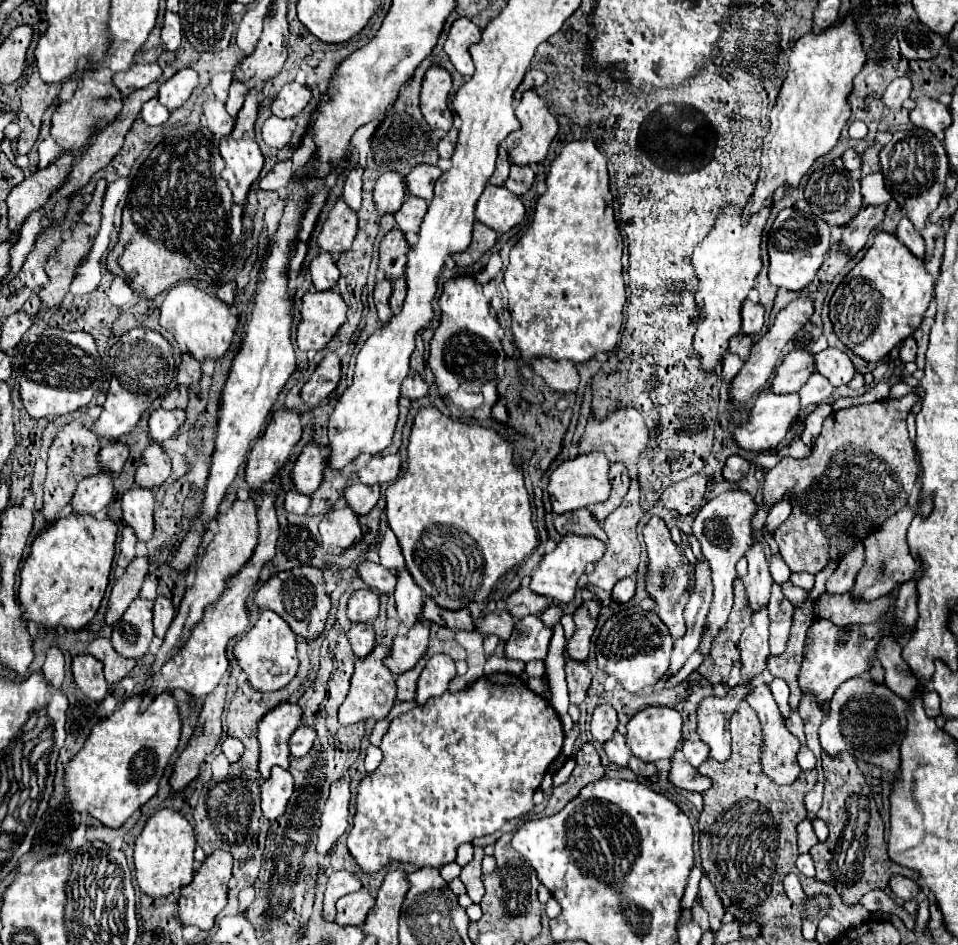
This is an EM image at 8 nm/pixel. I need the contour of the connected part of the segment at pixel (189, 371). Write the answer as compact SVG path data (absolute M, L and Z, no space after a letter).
M184 355L184 361L182 365L178 367L178 375L176 375L176 383L178 385L186 385L186 387L192 387L196 383L200 383L200 363L194 361L192 357Z

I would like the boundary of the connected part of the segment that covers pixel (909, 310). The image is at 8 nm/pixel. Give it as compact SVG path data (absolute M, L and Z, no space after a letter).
M878 231L860 263L842 279L830 299L830 321L838 339L864 361L884 359L902 339L912 335L934 297L934 277L896 235Z

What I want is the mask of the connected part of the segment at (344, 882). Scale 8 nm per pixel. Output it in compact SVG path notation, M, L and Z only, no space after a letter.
M334 871L330 873L326 893L324 893L324 919L334 921L336 917L336 901L348 893L354 893L362 887L360 879L350 871Z

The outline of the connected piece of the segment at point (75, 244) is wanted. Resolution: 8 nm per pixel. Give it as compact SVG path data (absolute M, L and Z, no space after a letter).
M100 179L98 185L96 185L96 189L94 189L92 201L88 203L88 207L86 207L84 213L82 213L82 221L72 227L72 239L64 241L64 243L48 257L46 273L48 273L48 277L50 277L50 283L40 291L40 299L42 299L42 303L44 303L46 307L60 307L62 301L64 301L64 297L70 293L70 283L72 283L72 279L74 279L74 273L76 273L76 269L80 267L82 259L84 259L84 257L88 255L88 251L92 249L92 241L96 239L96 233L98 233L98 229L100 229L100 219L102 219L100 209L102 209L102 201L104 201L106 187L108 187L106 179Z

